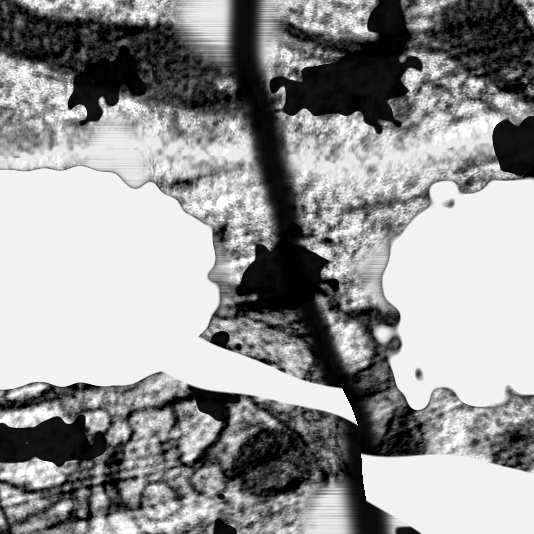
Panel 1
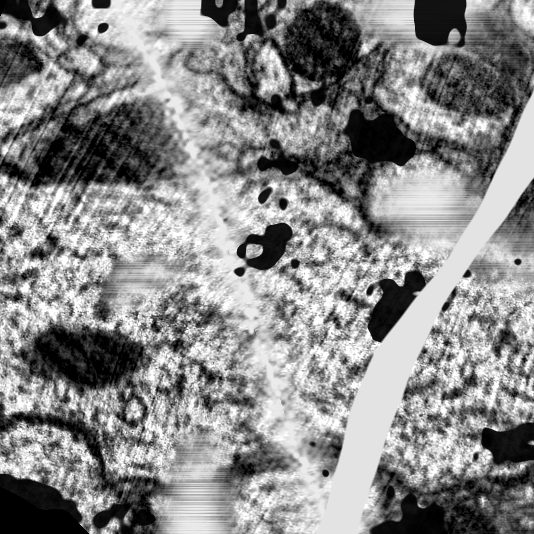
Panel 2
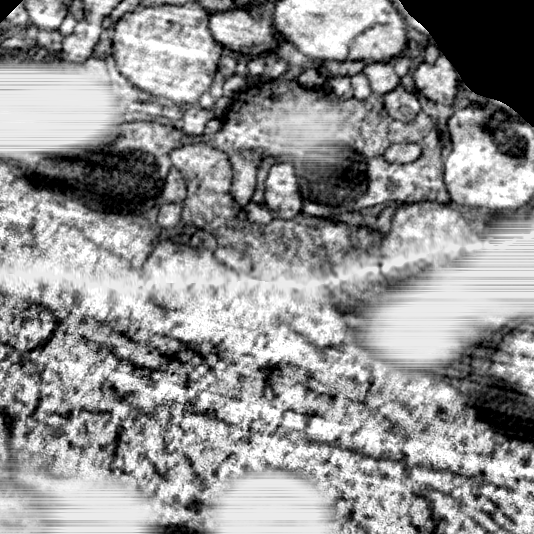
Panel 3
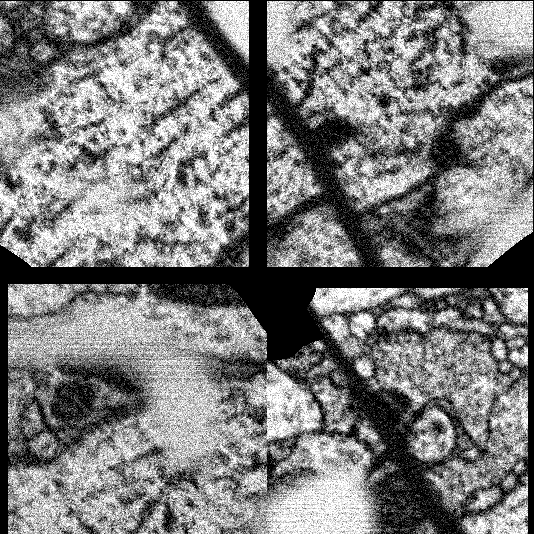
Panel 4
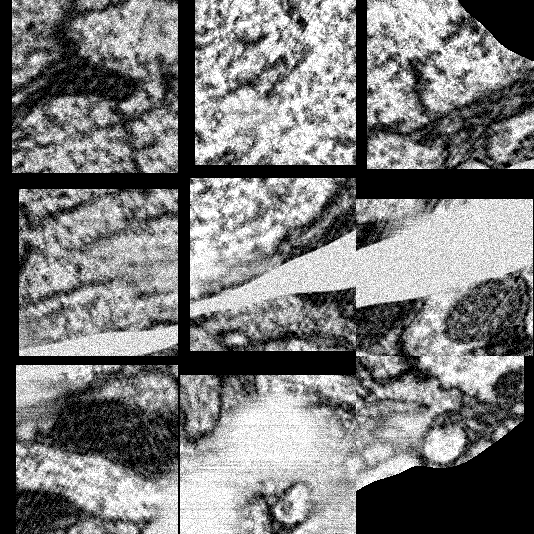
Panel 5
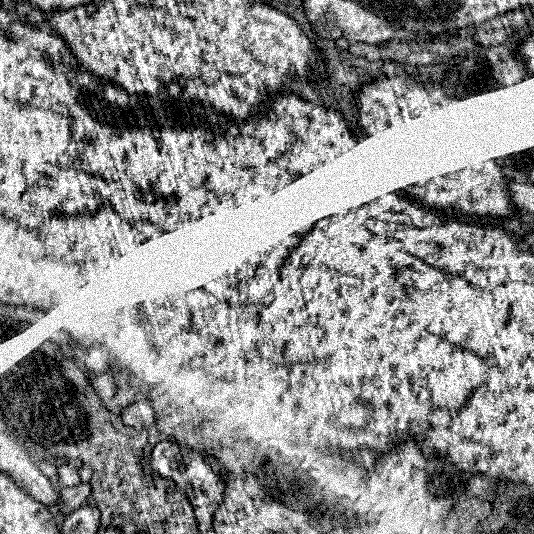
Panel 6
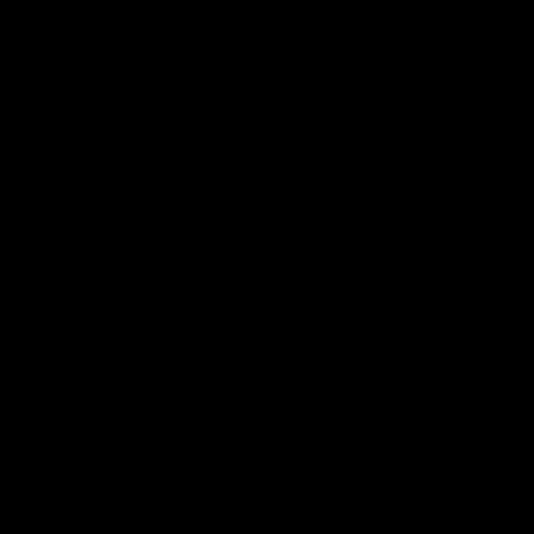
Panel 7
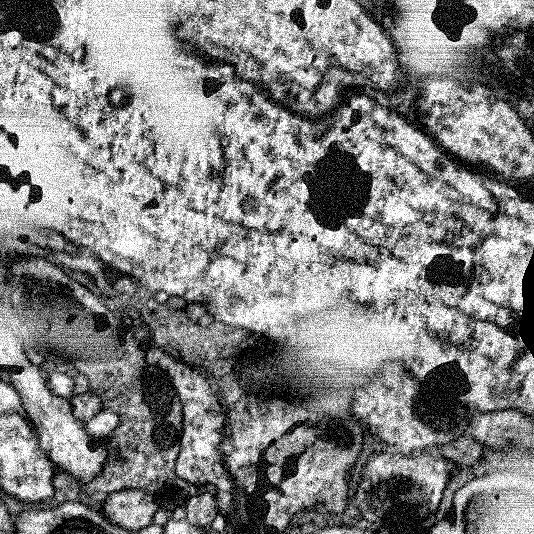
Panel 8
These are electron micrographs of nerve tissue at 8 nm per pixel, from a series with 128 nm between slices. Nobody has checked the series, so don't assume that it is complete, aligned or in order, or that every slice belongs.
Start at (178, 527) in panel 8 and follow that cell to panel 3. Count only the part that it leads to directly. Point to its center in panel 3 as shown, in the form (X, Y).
(382, 78)

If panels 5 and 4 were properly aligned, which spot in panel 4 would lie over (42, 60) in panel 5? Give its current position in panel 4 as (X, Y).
(416, 153)

